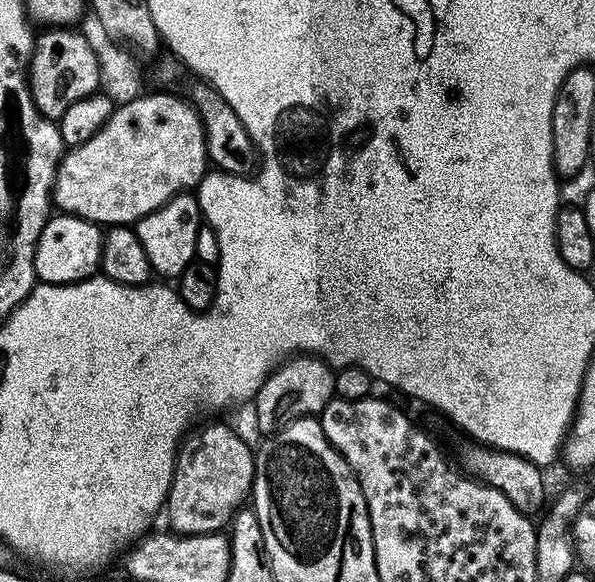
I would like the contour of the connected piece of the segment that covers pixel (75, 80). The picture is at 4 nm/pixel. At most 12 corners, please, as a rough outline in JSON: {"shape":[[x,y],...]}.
{"shape":[[76,29],[37,38],[30,86],[59,121],[101,90],[99,59]]}

